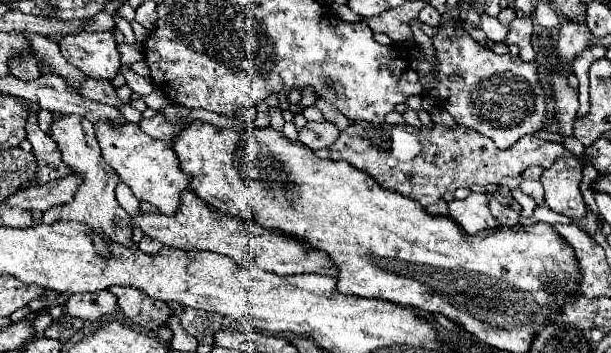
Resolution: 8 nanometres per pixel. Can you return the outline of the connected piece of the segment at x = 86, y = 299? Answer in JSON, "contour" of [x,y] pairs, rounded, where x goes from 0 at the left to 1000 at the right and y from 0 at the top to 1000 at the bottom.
{"contour":[[[152,824],[152,830],[133,830],[116,836],[106,858],[110,887],[116,898],[146,904],[155,909],[165,892],[185,887],[191,875],[191,841],[182,824]]]}

